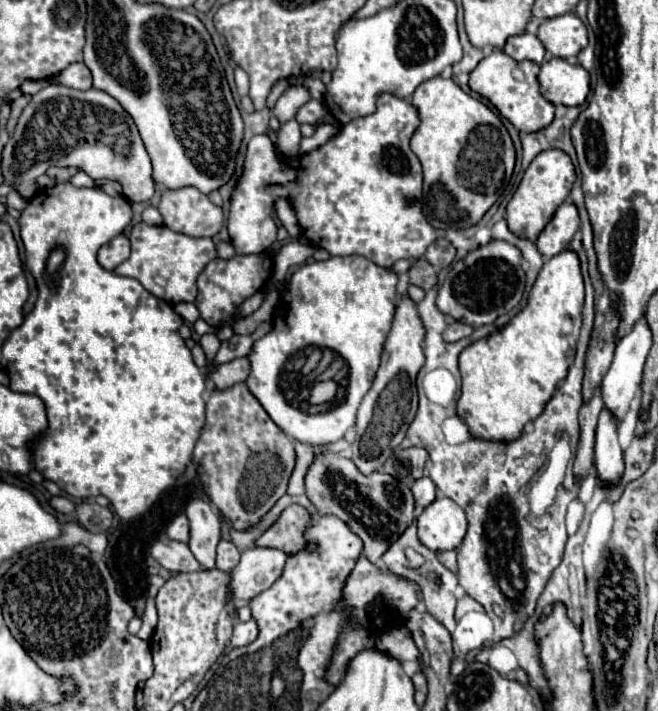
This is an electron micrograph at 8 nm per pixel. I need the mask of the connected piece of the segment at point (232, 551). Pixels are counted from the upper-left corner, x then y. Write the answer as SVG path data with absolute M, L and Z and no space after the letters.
M221 540L219 546L217 546L217 564L215 564L215 568L223 570L223 572L229 572L239 562L239 556L241 556L241 552L237 550L237 546L233 542Z

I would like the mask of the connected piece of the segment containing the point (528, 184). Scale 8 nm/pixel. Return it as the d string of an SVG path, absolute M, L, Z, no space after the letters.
M541 152L525 170L519 188L507 204L507 224L519 238L535 242L541 230L549 224L555 210L565 202L575 182L575 166L565 152Z

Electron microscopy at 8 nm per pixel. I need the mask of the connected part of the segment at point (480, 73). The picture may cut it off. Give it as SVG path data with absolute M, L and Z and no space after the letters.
M493 50L471 72L469 88L479 96L487 98L501 112L501 116L505 116L519 132L539 132L553 122L555 106L541 96L537 74L539 66L535 62L529 60L517 62L503 50Z

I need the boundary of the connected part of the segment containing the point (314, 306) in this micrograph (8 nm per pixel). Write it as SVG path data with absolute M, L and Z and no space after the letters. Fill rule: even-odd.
M333 256L325 262L303 264L291 276L287 290L277 306L273 330L253 344L253 350L249 354L251 376L247 378L247 386L249 386L251 394L261 402L261 406L267 410L271 420L289 438L303 442L303 444L311 444L311 446L325 446L325 444L341 440L349 432L349 428L355 424L357 408L359 408L363 396L371 388L375 372L379 368L383 342L391 330L391 322L393 322L393 314L395 314L393 300L397 294L395 288L397 288L397 274L387 268L379 268L377 264L373 264L371 260L367 260L363 256L345 256L345 258ZM309 346L329 348L345 360L347 382L345 382L345 392L341 390L341 394L339 394L343 398L333 400L323 406L313 406L313 404L309 404L309 400L299 398L299 382L297 382L299 368L293 368L293 364L289 364L289 362L299 350L309 348Z

